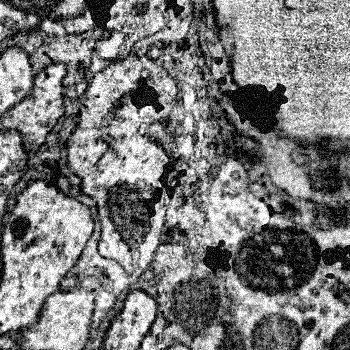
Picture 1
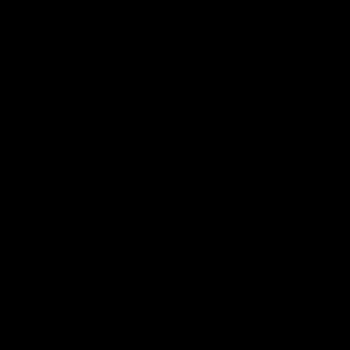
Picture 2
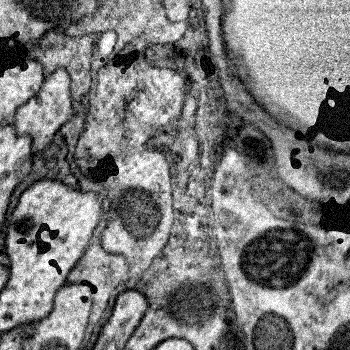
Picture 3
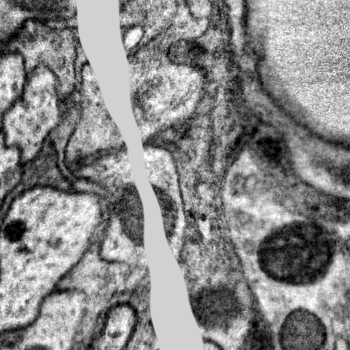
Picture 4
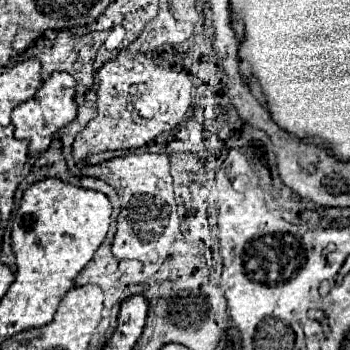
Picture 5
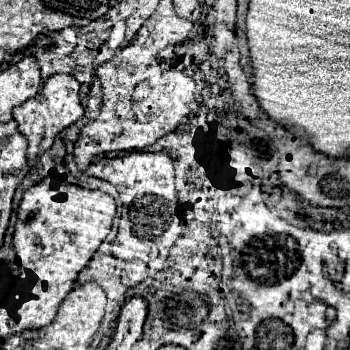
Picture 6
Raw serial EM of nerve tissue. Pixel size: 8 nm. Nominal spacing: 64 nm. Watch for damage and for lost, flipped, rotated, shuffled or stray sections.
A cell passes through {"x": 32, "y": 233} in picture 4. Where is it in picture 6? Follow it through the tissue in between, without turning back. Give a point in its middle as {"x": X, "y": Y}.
{"x": 59, "y": 226}

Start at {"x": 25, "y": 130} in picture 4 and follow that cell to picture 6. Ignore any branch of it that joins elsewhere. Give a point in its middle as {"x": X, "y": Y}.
{"x": 57, "y": 105}

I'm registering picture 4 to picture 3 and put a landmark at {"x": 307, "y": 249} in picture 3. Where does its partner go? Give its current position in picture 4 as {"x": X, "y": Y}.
{"x": 329, "y": 242}

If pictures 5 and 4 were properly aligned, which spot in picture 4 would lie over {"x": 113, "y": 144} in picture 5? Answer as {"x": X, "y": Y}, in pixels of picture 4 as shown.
{"x": 106, "y": 143}

